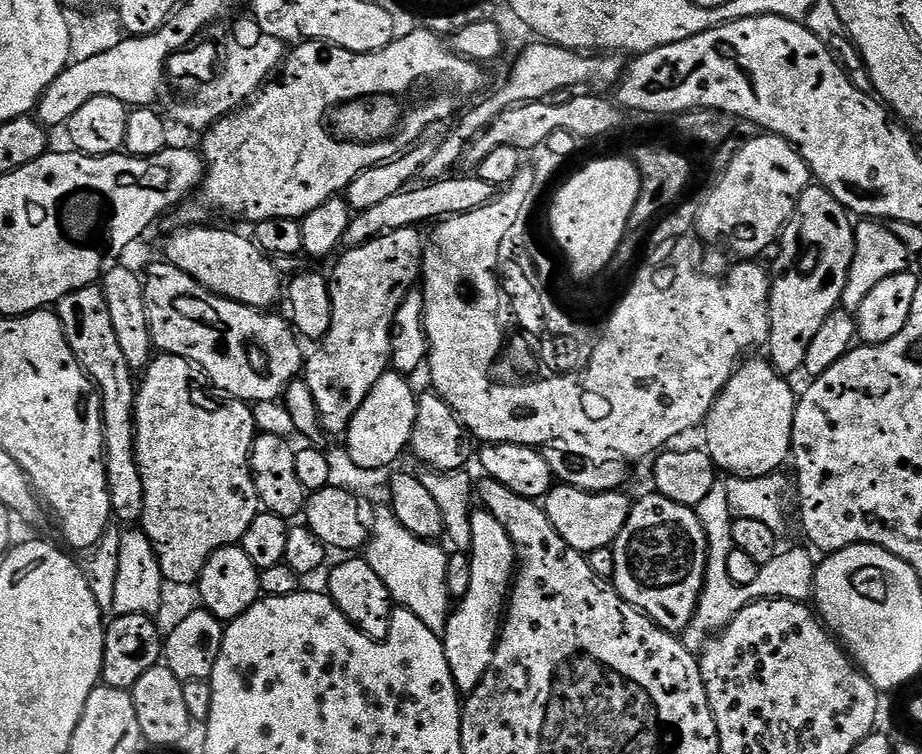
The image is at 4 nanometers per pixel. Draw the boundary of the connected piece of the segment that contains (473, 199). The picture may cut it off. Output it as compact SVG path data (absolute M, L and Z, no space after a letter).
M449 174L442 180L424 182L420 186L421 188L409 186L404 191L385 198L383 202L378 202L378 206L370 206L370 210L355 213L344 235L344 244L348 248L357 248L375 236L383 236L385 232L424 226L427 220L439 222L450 216L461 216L470 210L485 208L494 197L494 185L482 182L478 174Z

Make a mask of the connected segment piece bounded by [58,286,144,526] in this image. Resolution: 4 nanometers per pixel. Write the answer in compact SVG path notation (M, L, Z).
M100 286L74 290L58 305L60 325L64 327L66 342L70 350L78 358L78 362L87 372L96 390L100 394L100 417L104 423L104 465L106 466L106 482L110 490L110 506L112 515L121 525L136 526L144 518L144 491L142 490L142 474L136 465L136 390L137 381L132 381L134 370L126 362L122 350L118 346L118 337L114 335L114 326L110 323L110 306L106 306L104 289Z

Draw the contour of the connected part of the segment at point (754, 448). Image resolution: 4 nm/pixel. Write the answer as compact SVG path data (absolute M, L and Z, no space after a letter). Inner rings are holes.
M745 359L729 378L702 427L706 451L721 473L754 479L779 473L792 451L797 393L767 359Z

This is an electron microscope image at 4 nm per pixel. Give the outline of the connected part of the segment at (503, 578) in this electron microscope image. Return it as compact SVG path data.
M483 510L473 511L470 518L470 538L472 539L470 590L466 590L463 598L451 609L448 625L442 634L446 662L450 662L450 674L456 683L456 691L461 694L475 690L478 682L482 682L482 678L494 658L496 642L500 639L502 621L506 615L506 601L509 599L518 567L514 542L510 542L510 534L506 534L506 526L502 526L502 522L498 522L498 518L494 518L494 514Z

